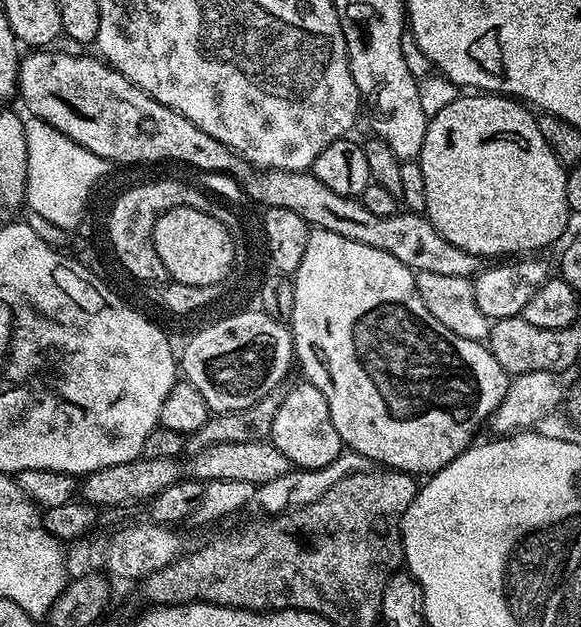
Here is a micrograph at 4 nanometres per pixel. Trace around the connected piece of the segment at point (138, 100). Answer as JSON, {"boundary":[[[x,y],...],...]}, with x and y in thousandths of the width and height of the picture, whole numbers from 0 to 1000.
{"boundary":[[[60,77],[52,83],[38,88],[33,102],[33,140],[31,155],[40,155],[40,163],[46,167],[46,182],[55,188],[67,188],[77,198],[84,198],[91,204],[98,204],[98,211],[105,211],[112,217],[119,217],[119,223],[126,223],[133,230],[139,230],[139,236],[146,236],[153,242],[160,242],[167,249],[174,249],[177,257],[186,262],[196,258],[213,258],[219,265],[232,265],[238,258],[270,258],[269,262],[299,262],[308,254],[320,254],[322,260],[339,268],[365,271],[368,276],[384,276],[398,279],[420,306],[432,316],[434,324],[453,330],[475,329],[477,332],[497,332],[497,338],[511,338],[511,344],[518,344],[528,352],[528,359],[537,364],[565,367],[566,370],[580,370],[580,376],[594,376],[601,383],[614,383],[621,389],[635,389],[635,396],[656,396],[656,402],[670,402],[670,408],[676,408],[676,415],[690,415],[690,421],[697,421],[709,434],[759,434],[759,440],[793,440],[795,443],[816,445],[826,431],[833,429],[833,413],[823,411],[814,402],[800,402],[800,396],[787,396],[787,389],[773,389],[773,383],[766,383],[766,376],[759,376],[759,370],[752,370],[752,364],[745,364],[745,357],[733,344],[721,338],[688,338],[676,344],[649,344],[644,338],[635,338],[635,332],[625,329],[623,321],[614,316],[596,316],[573,306],[573,300],[559,300],[559,293],[552,293],[552,287],[546,287],[546,281],[527,271],[449,271],[423,258],[420,252],[404,239],[398,239],[387,230],[380,230],[380,223],[367,223],[367,217],[360,217],[360,211],[353,211],[346,204],[339,204],[339,198],[332,198],[332,191],[325,191],[318,185],[312,185],[312,179],[305,179],[298,172],[291,172],[284,166],[277,166],[270,159],[263,159],[263,153],[256,153],[243,140],[236,140],[236,134],[229,134],[208,115],[201,115],[194,107],[186,105],[176,91],[162,89],[155,93],[150,86],[114,86],[108,80],[95,80],[102,77]]]}

